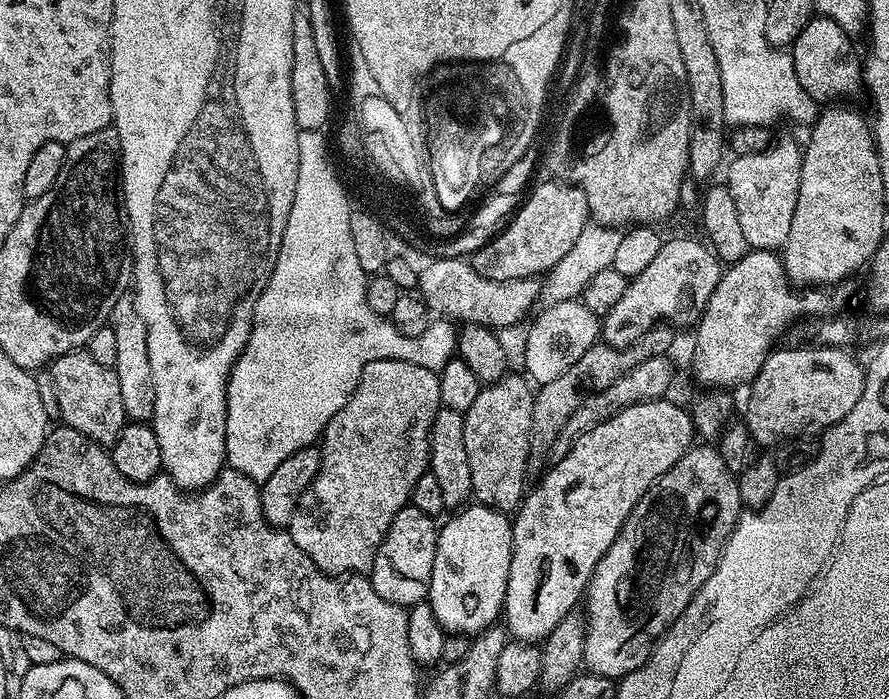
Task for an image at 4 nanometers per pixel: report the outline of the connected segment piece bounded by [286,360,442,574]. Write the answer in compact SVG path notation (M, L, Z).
M379 360L370 362L358 378L354 394L330 418L319 441L320 469L313 482L301 496L286 531L294 538L298 550L302 550L325 574L364 574L371 569L376 548L382 542L394 514L409 507L414 482L429 471L430 430L439 414L440 377L426 370L426 366L414 366L414 362Z

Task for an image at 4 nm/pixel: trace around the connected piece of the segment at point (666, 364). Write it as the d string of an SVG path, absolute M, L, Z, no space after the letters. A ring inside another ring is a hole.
M667 355L646 358L646 362L634 366L629 372L622 374L622 378L618 378L618 382L606 386L606 390L596 392L594 395L582 400L578 410L574 410L574 414L570 414L570 418L560 427L555 440L552 441L551 459L553 461L560 460L572 449L572 444L578 437L590 430L594 430L594 426L606 422L620 409L631 404L645 404L648 400L658 400L667 397L669 395L668 387L672 384L672 364L668 359Z

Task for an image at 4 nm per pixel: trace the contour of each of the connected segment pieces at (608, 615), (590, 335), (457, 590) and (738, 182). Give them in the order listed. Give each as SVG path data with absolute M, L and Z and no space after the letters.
M693 446L666 474L662 474L642 494L638 506L622 526L610 550L602 554L588 583L586 623L584 625L584 664L598 676L619 678L641 668L657 640L690 606L694 594L710 578L724 542L742 515L738 476L722 462L722 454L712 446Z
M580 298L541 307L535 316L536 321L526 328L528 337L523 371L537 385L554 382L558 374L566 374L566 370L581 360L586 350L590 350L590 346L598 343L602 336L601 317L594 315Z
M475 502L449 516L452 517L439 525L436 534L434 570L428 587L427 603L431 604L434 618L443 626L445 633L472 638L485 628L493 627L504 611L512 557L512 520L497 508L487 508Z
M779 140L761 152L736 156L733 164L727 165L726 183L730 194L734 194L738 219L749 249L752 250L761 248L767 252L776 252L783 249L784 243L790 238L790 221L794 219L794 206L798 202L802 148L792 140Z

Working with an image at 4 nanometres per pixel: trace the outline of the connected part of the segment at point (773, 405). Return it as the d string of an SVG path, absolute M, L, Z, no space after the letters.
M815 346L816 348L781 348L777 347L769 353L769 356L762 366L762 370L750 381L752 388L748 392L748 409L745 410L742 416L742 423L748 428L748 435L757 445L772 444L771 446L779 446L787 441L797 438L816 438L832 428L839 420L846 418L846 414L850 414L850 410L854 410L854 406L858 406L858 398L862 398L862 390L864 389L864 373L866 371L863 363L859 364L854 357L851 356L851 351L845 350L840 346Z

